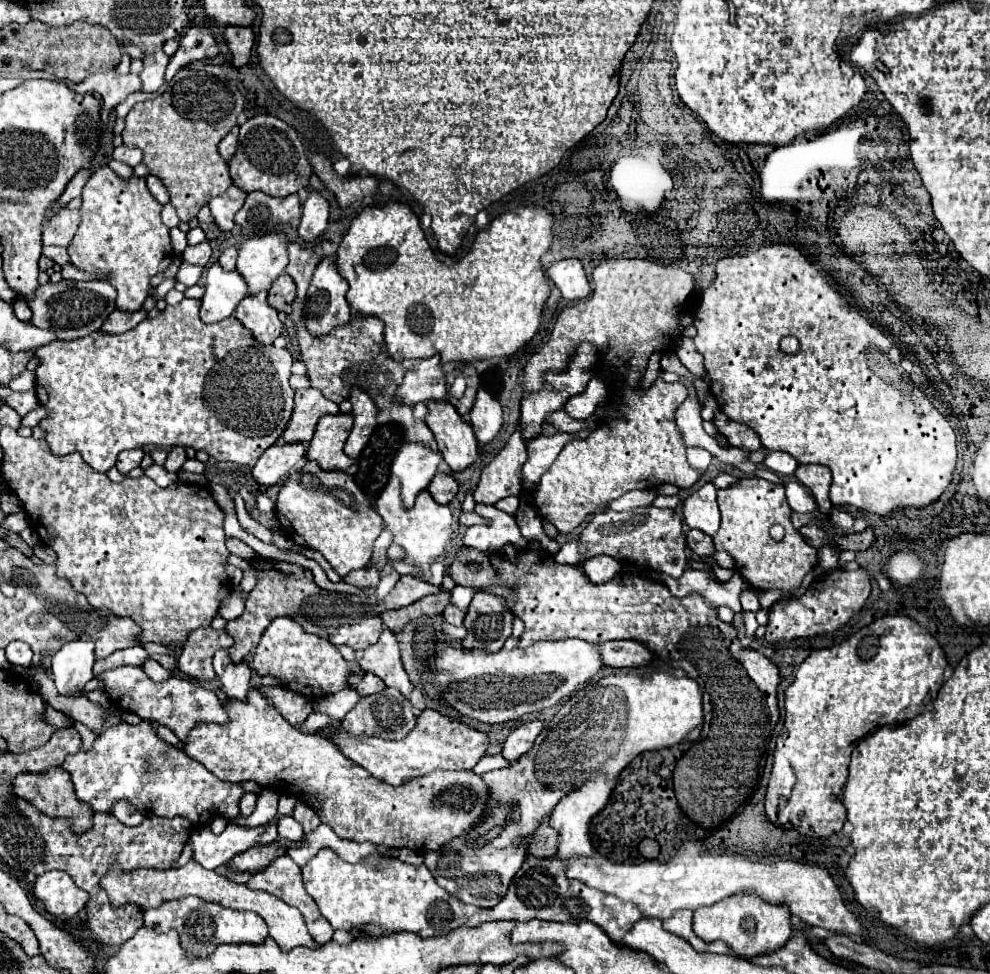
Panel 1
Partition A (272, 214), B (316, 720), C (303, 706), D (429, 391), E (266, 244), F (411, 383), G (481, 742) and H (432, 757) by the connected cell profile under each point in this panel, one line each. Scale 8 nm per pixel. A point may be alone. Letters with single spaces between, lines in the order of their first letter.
A
B
C
D F
E
G H

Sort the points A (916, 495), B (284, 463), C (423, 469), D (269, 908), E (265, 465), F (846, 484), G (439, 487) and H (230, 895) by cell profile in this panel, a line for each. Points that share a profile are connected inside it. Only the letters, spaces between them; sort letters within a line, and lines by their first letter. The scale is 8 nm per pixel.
A F
B E
C
D H
G

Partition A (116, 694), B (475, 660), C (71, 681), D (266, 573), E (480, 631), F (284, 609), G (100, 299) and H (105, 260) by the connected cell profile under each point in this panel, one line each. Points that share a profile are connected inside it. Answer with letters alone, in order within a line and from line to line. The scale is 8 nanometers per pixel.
A
B
C
D F
E
G
H

